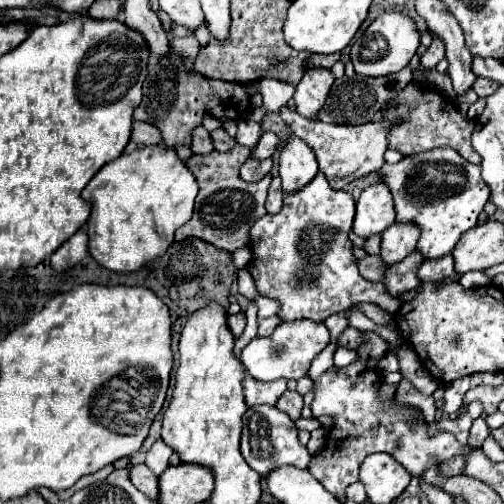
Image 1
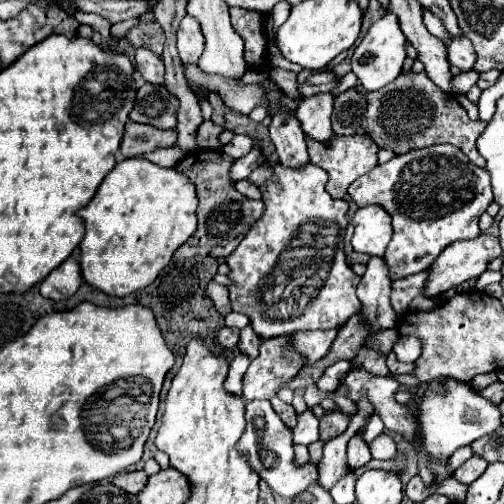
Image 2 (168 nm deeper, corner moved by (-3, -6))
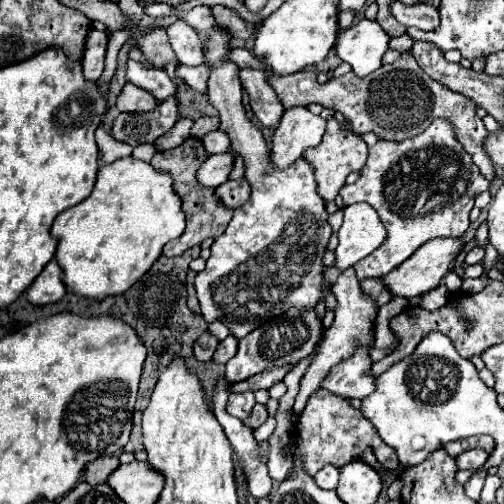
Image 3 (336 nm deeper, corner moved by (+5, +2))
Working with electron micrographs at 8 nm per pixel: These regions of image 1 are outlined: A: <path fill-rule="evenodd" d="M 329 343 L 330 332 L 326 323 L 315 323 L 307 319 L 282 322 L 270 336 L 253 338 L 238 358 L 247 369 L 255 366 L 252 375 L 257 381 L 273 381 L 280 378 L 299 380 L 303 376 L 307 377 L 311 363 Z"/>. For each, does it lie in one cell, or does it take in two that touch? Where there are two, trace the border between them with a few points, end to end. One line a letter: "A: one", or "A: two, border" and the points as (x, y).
A: one

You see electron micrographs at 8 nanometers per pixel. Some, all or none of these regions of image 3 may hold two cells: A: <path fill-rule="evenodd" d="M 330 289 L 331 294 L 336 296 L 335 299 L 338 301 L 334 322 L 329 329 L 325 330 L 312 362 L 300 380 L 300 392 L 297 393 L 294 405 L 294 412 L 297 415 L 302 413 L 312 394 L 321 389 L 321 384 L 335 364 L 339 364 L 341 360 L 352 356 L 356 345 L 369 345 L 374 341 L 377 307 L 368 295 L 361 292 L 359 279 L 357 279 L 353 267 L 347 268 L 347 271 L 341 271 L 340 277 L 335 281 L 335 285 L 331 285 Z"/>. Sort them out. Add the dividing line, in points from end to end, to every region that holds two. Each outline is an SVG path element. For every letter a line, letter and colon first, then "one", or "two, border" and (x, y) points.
A: one

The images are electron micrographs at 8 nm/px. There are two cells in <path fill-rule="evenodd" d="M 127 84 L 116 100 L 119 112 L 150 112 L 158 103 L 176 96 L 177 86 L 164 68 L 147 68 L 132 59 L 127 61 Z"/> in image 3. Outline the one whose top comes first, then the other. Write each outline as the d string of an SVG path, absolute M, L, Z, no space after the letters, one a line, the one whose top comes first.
M128 59L127 63L125 76L128 81L154 96L157 103L177 95L177 86L164 68L147 68L132 59Z
M127 82L122 88L116 100L116 108L119 112L150 112L158 107L154 96L145 92L142 88L137 88L135 84Z

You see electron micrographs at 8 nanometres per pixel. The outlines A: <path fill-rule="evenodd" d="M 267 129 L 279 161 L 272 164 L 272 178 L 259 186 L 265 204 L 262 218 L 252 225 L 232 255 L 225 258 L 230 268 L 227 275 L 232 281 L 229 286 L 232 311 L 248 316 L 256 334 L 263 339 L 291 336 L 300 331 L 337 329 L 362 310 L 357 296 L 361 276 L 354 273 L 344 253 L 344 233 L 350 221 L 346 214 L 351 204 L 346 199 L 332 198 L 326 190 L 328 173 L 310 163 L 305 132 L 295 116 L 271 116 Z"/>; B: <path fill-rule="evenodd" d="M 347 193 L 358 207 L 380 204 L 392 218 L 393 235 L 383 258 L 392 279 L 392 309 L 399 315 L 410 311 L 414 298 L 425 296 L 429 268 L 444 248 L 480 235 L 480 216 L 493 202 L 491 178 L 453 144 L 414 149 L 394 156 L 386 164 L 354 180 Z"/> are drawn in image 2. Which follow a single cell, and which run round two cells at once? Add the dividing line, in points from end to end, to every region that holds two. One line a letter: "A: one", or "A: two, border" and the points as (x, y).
A: two, border (278, 163), (293, 168), (300, 168), (309, 163)
B: two, border (428, 269), (426, 268), (414, 274), (392, 280)

